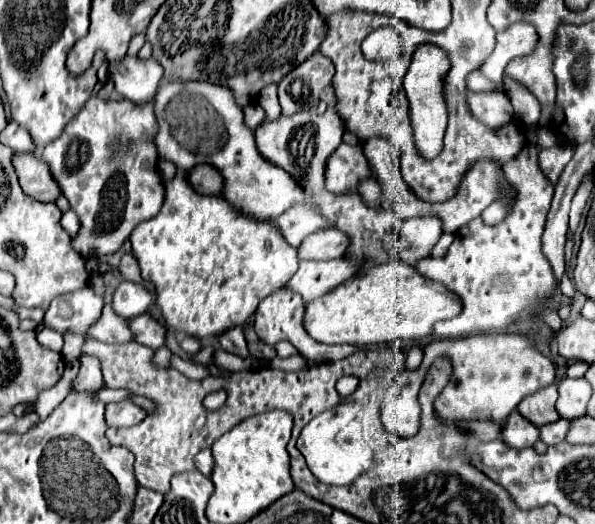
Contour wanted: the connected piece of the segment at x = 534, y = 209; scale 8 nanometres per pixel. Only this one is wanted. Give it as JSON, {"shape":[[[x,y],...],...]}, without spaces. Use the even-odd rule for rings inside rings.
{"shape":[[[529,143],[523,147],[523,153],[503,167],[507,179],[519,193],[507,221],[489,227],[481,221],[481,217],[477,217],[459,229],[445,259],[417,261],[415,269],[421,275],[443,283],[463,301],[463,309],[457,317],[451,321],[439,321],[435,325],[433,335],[437,339],[501,333],[511,325],[513,317],[517,317],[529,305],[541,305],[539,315],[549,307],[559,309],[561,305],[571,305],[571,299],[565,297],[555,285],[551,265],[541,251],[541,235],[553,199],[553,183],[537,167],[537,153],[539,149]]]}

